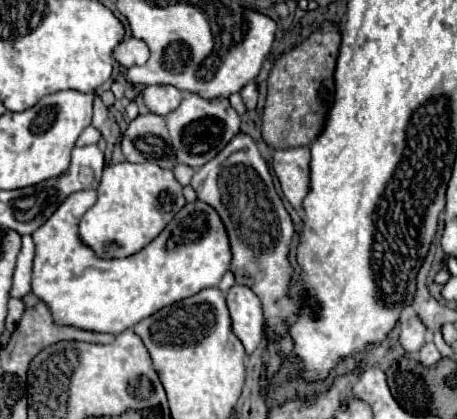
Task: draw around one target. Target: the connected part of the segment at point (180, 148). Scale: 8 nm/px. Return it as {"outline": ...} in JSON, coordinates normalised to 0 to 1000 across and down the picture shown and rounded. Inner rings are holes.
{"outline":[[[405,222],[396,251],[379,270],[370,270],[361,289],[387,389],[414,394],[422,403],[457,389],[457,379],[466,379],[523,317],[527,298],[527,279],[514,270],[501,236],[453,241],[427,222]]]}

